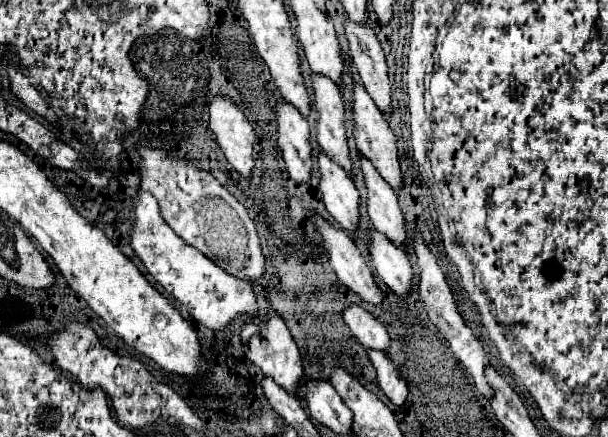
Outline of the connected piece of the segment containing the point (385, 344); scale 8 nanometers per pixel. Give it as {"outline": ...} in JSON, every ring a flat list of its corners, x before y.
{"outline":[[349,305,343,313,345,323,349,325,351,333,355,339,365,347,365,349,375,349,375,351,389,351,391,347,391,337,381,321,377,321,373,315,367,313,367,309,359,305]]}

